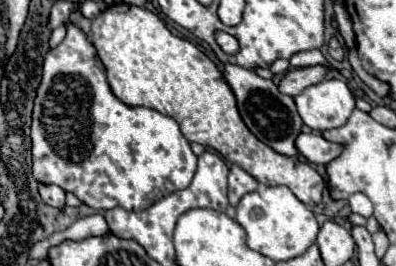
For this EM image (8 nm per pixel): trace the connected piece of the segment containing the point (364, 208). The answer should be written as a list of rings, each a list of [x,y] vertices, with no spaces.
[[[361,192],[353,194],[353,196],[349,198],[349,204],[351,204],[351,212],[355,212],[355,214],[361,214],[361,216],[365,216],[365,218],[369,218],[369,216],[373,214],[373,204],[371,204],[371,200],[367,200],[367,196],[363,196]]]

